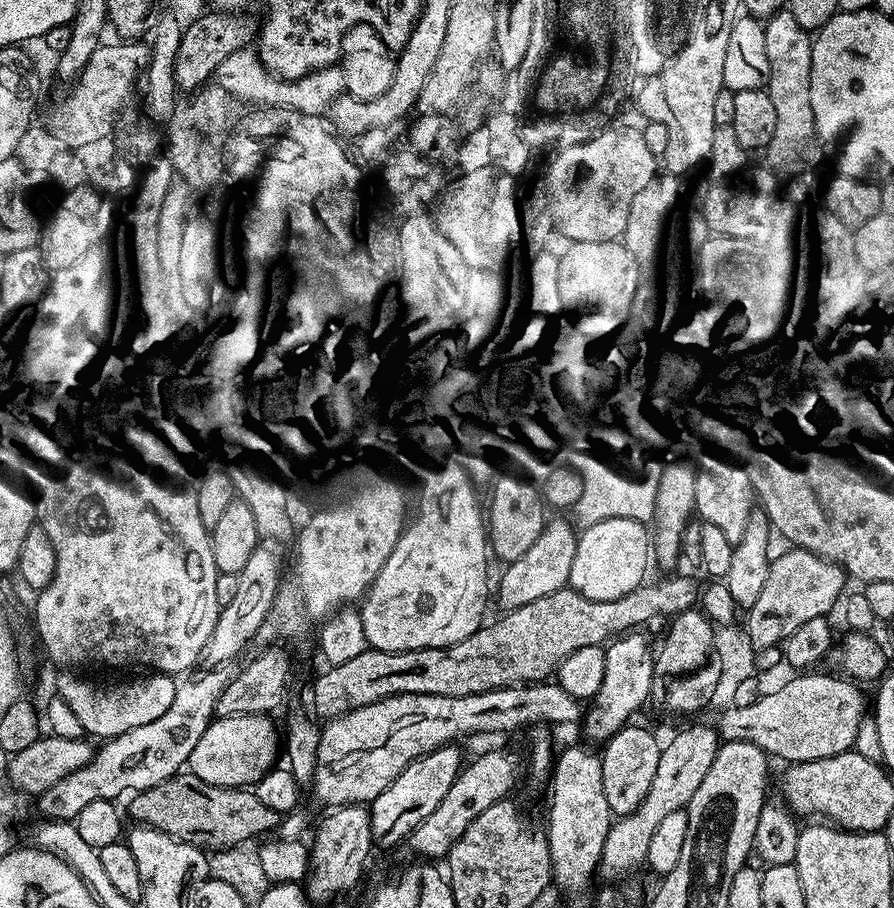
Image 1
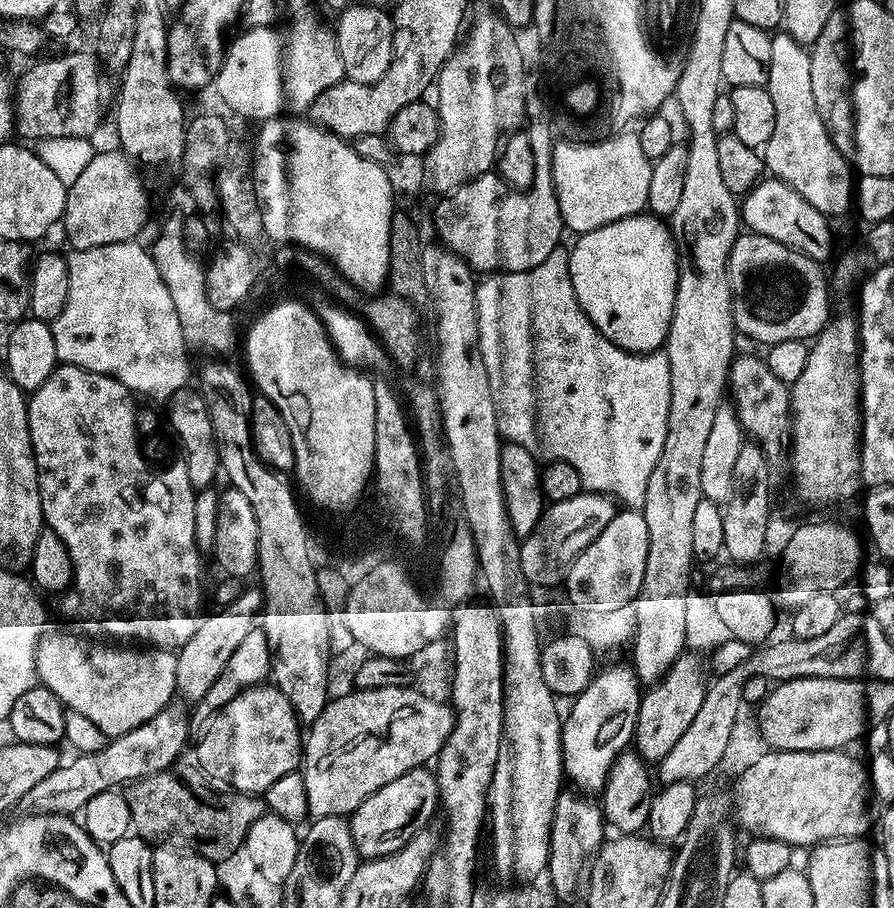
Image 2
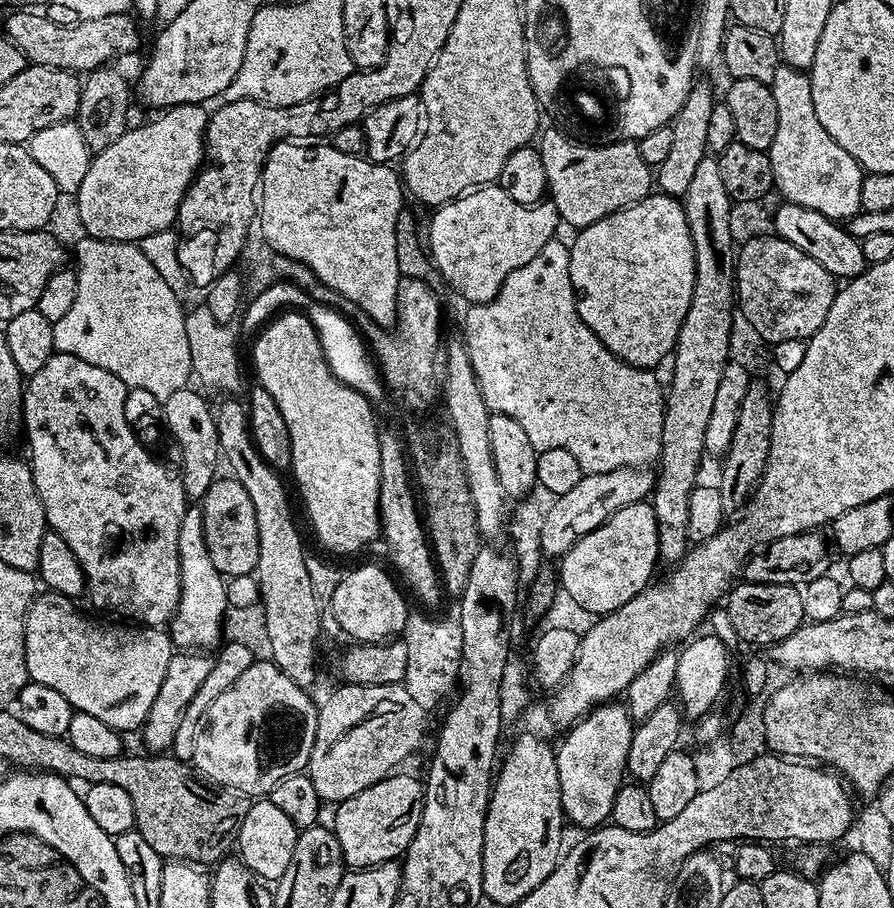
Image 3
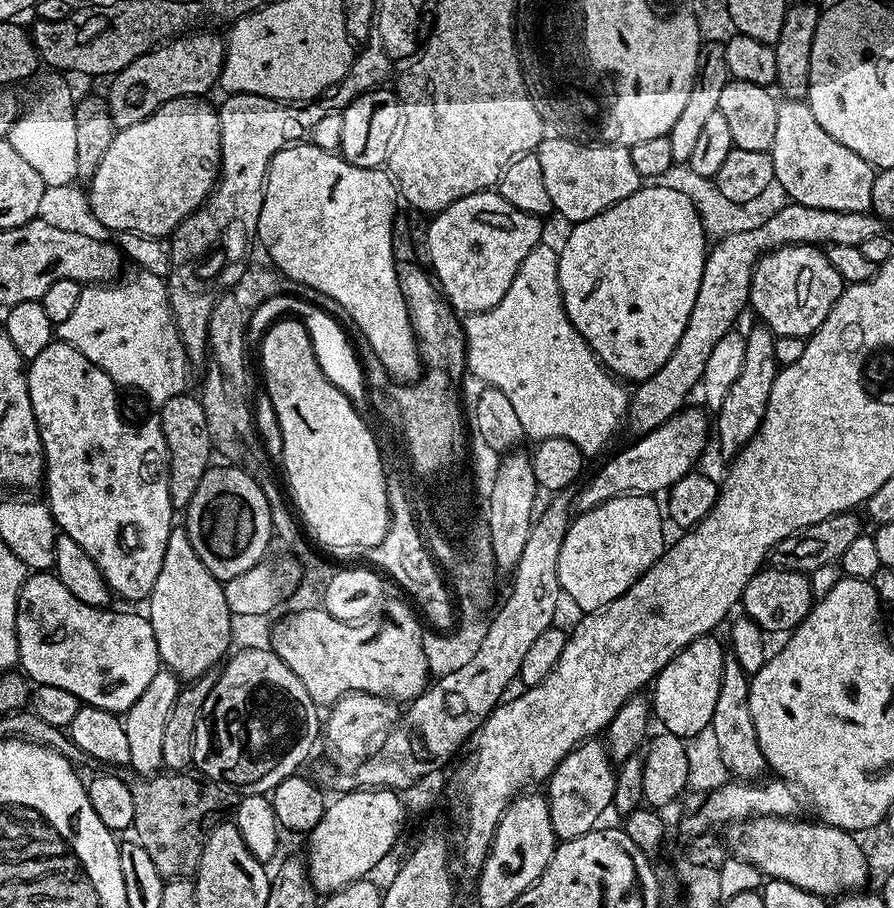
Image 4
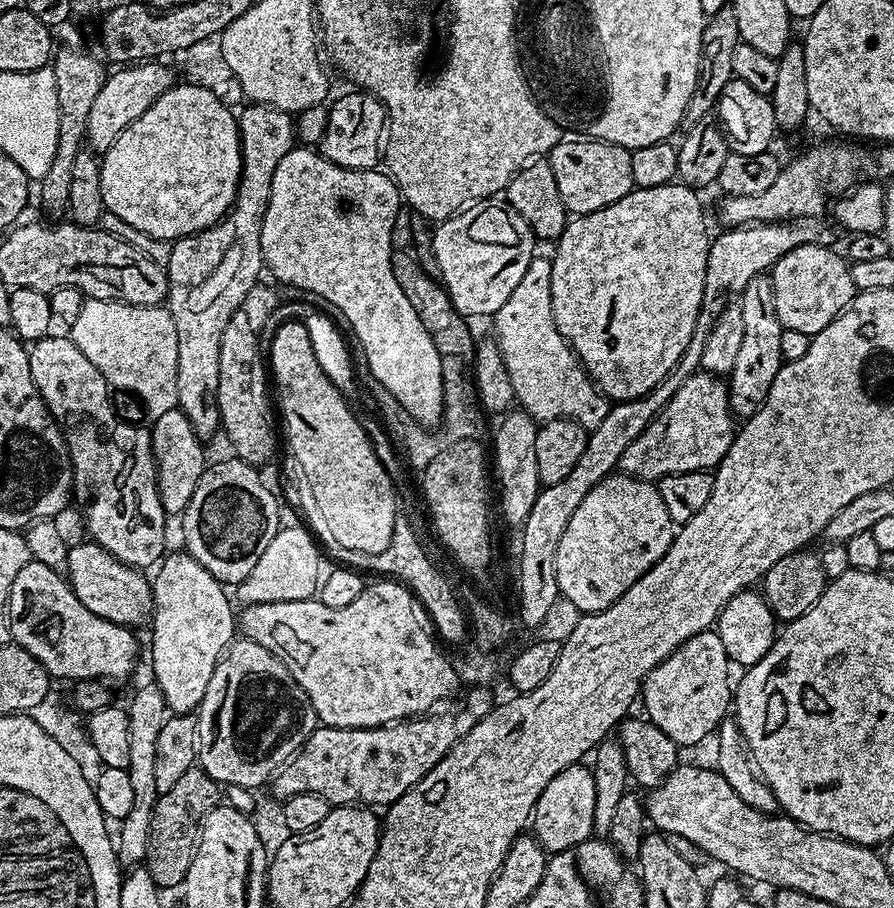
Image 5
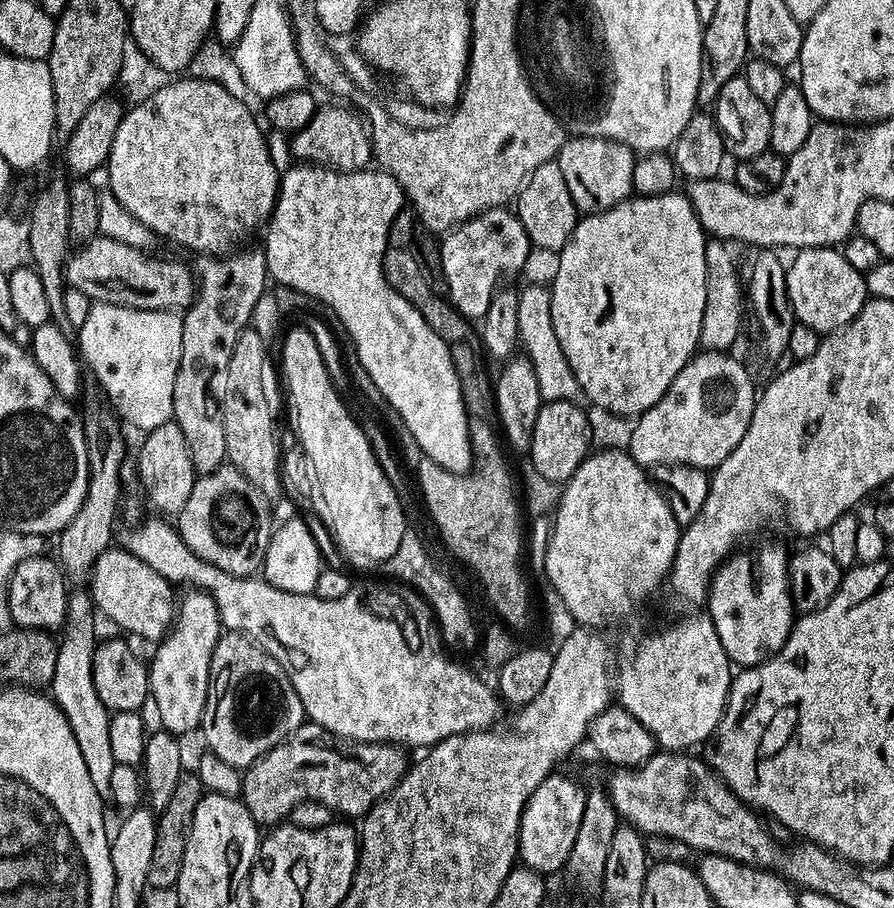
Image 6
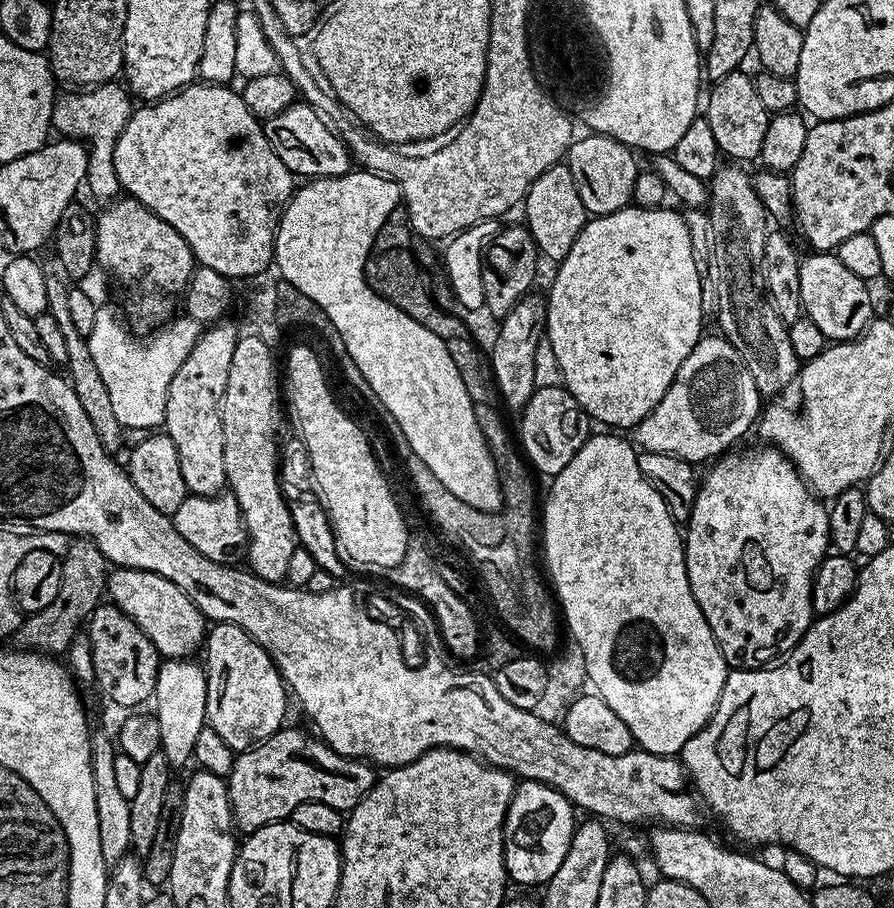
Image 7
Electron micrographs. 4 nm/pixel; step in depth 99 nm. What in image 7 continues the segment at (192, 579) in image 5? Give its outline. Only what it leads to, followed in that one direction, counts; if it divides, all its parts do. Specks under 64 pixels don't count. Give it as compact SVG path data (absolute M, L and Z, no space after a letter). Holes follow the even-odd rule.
M192 658L183 660L165 659L158 670L154 715L158 718L158 730L162 730L160 751L173 769L180 770L184 763L192 760L194 741L206 725L206 682L205 669L196 665Z

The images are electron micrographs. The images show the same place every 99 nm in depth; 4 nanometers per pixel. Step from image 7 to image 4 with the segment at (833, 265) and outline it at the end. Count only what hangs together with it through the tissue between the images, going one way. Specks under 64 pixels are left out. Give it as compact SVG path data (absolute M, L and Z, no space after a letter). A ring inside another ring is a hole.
M788 244L784 248L775 248L760 257L750 282L748 302L751 311L760 315L759 323L769 328L772 335L777 336L803 336L805 338L817 332L822 322L836 305L836 299L844 292L846 285L844 279L834 270L827 255L819 247L811 244Z

